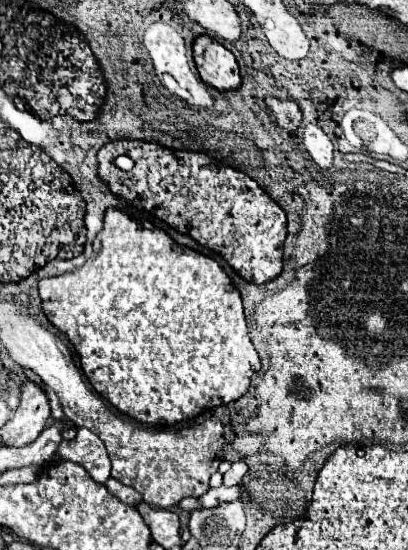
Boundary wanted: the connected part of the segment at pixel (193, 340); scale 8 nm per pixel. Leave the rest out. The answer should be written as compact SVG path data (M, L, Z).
M108 208L106 216L104 216L104 230L96 236L94 252L86 260L86 264L74 272L66 272L66 274L60 274L54 278L44 278L44 280L40 280L38 286L40 286L42 310L44 310L46 318L52 322L52 326L56 326L72 342L72 346L76 348L76 352L80 356L82 370L84 370L86 378L90 380L90 384L94 386L94 390L102 398L106 398L114 408L118 408L122 414L126 414L126 416L130 416L142 424L168 428L168 426L180 424L184 420L196 418L206 408L210 410L216 406L230 404L248 392L252 374L260 370L260 358L258 358L258 352L252 346L252 340L248 336L248 326L244 320L240 294L232 286L232 280L226 276L226 272L220 268L220 264L216 260L200 254L200 252L194 252L186 246L176 244L164 230L156 228L146 218Z

